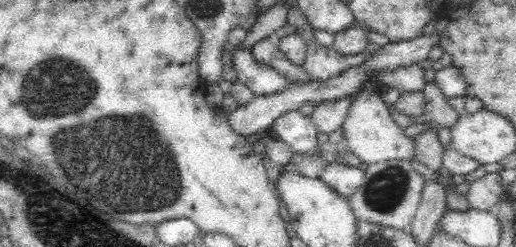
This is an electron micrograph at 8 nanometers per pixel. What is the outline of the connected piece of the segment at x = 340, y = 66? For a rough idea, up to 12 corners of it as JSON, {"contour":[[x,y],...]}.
{"contour":[[308,44],[302,68],[326,80],[373,57],[342,55],[331,45]]}

